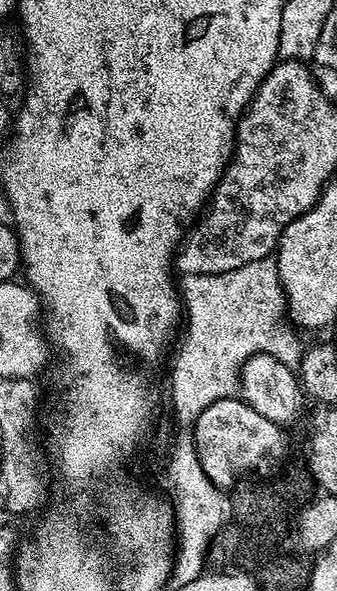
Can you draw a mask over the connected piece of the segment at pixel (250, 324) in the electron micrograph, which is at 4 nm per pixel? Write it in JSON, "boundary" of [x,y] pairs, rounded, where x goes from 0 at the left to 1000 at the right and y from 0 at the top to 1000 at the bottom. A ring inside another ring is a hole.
{"boundary":[[[816,440],[757,442],[730,452],[647,465],[543,464],[528,475],[528,501],[552,550],[558,543],[558,558],[546,572],[543,563],[531,572],[534,585],[510,604],[510,692],[528,711],[579,714],[582,704],[623,689],[623,682],[703,670],[715,657],[715,624],[736,604],[760,597],[795,597],[849,618],[887,619],[896,602],[893,565],[866,553],[831,557],[831,548],[849,543],[849,504]]]}

